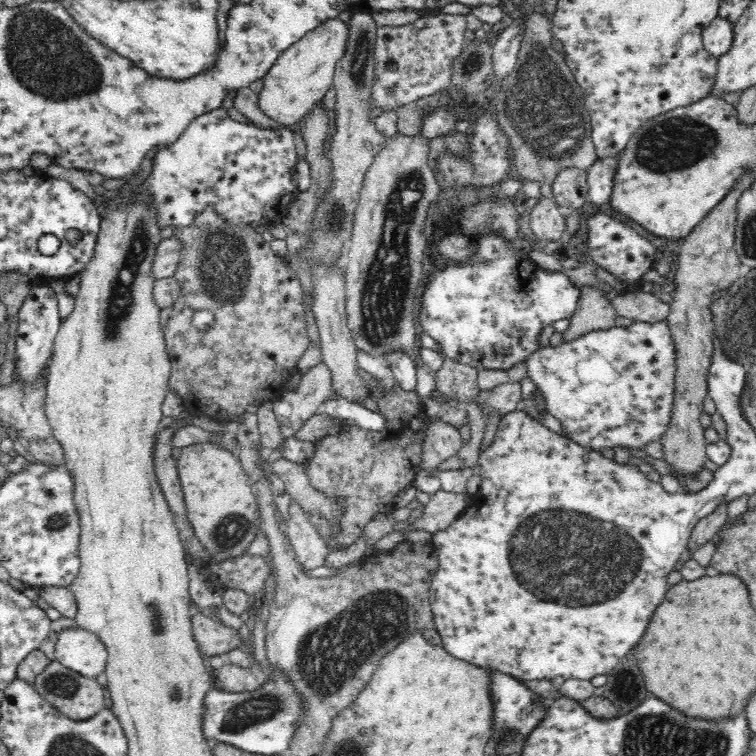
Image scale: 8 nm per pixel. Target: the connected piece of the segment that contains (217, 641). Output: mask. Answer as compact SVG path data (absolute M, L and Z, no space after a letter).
M200 610L192 616L192 631L200 645L200 650L210 656L224 657L230 650L240 646L242 636L236 627L226 626L211 615Z

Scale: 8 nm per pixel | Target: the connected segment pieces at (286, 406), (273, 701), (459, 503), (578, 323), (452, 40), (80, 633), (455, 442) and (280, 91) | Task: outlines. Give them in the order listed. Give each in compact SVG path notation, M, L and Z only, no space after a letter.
M320 361L302 375L295 392L284 389L279 396L273 398L269 405L280 423L282 436L296 434L308 417L320 412L321 402L335 391L332 371L326 363Z
M270 666L270 678L260 688L245 691L212 689L205 696L204 735L213 742L227 742L254 754L280 754L288 749L306 720L306 701L284 670Z
M440 490L429 496L424 504L424 512L409 528L426 531L432 535L446 530L454 520L468 508L468 492L446 492Z
M582 290L578 301L578 308L569 318L570 326L562 332L563 342L570 342L588 331L608 330L614 328L617 312L604 300L598 292Z
M441 14L432 17L418 18L412 24L398 27L378 26L376 28L376 44L374 48L375 82L372 88L374 108L396 110L398 106L416 100L421 96L444 91L451 77L451 64L461 54L466 42L464 35L467 30L464 14Z
M80 625L58 632L54 652L64 666L90 678L105 672L108 662L108 651L102 639Z
M432 422L424 433L421 444L421 469L424 471L432 472L448 458L455 457L464 444L460 431L443 422Z
M345 16L324 22L292 44L262 78L263 86L258 93L258 105L263 112L276 120L283 128L304 119L309 109L316 105L333 84L336 64L342 61L349 48L350 28Z

